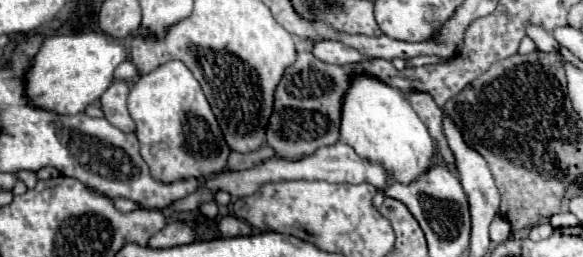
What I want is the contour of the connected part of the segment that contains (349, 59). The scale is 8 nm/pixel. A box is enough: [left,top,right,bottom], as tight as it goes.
[312,40,364,64]

